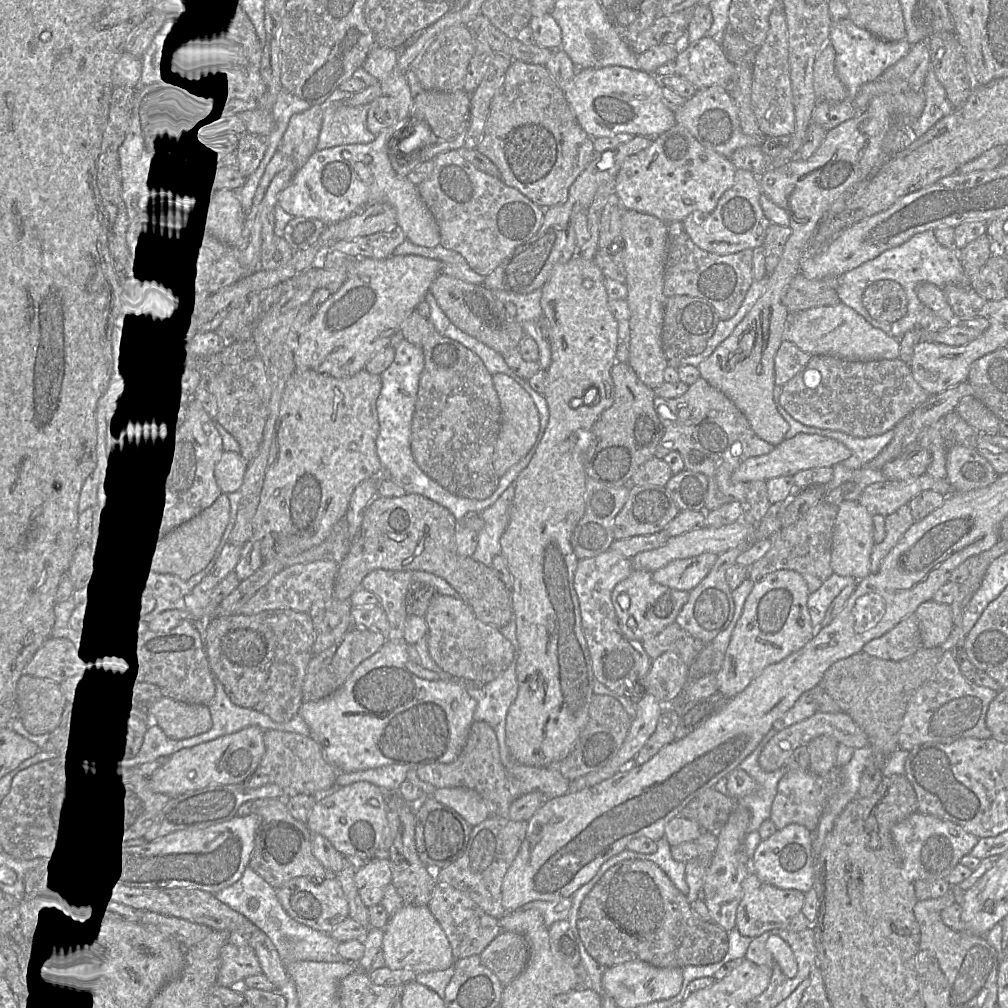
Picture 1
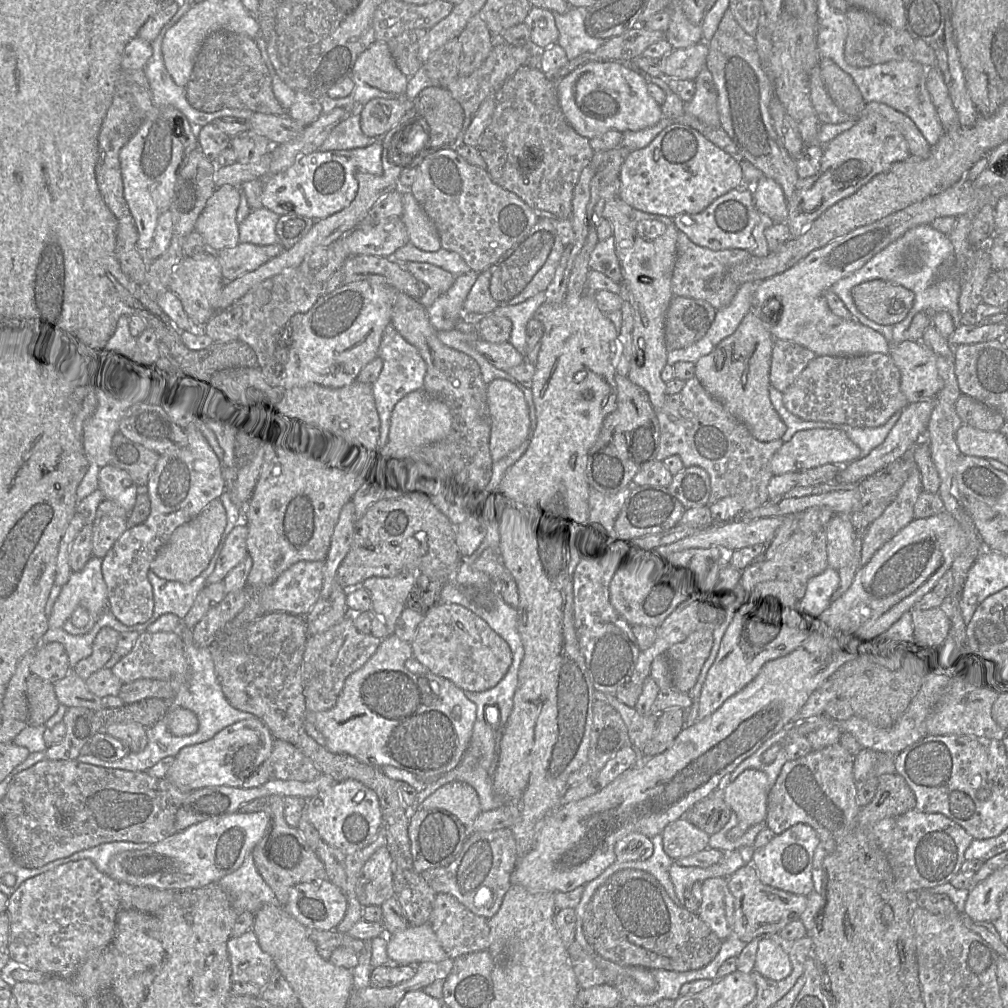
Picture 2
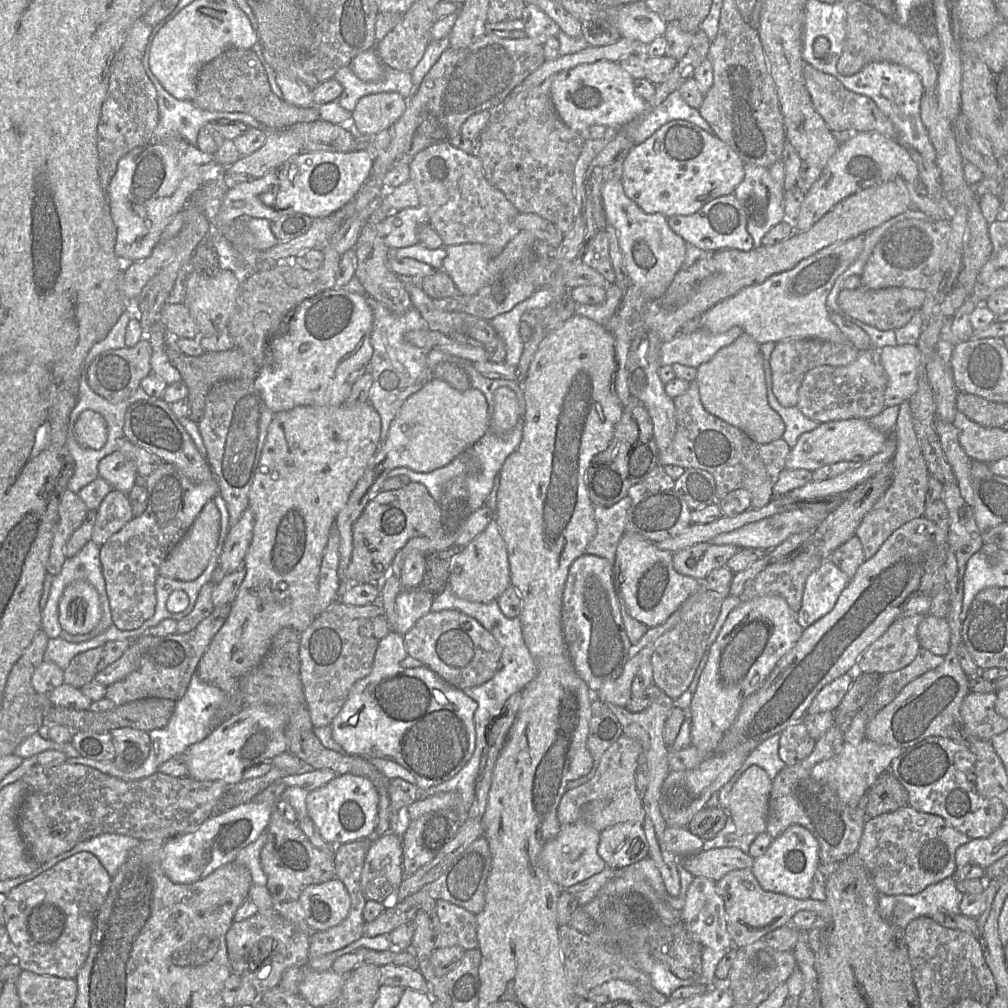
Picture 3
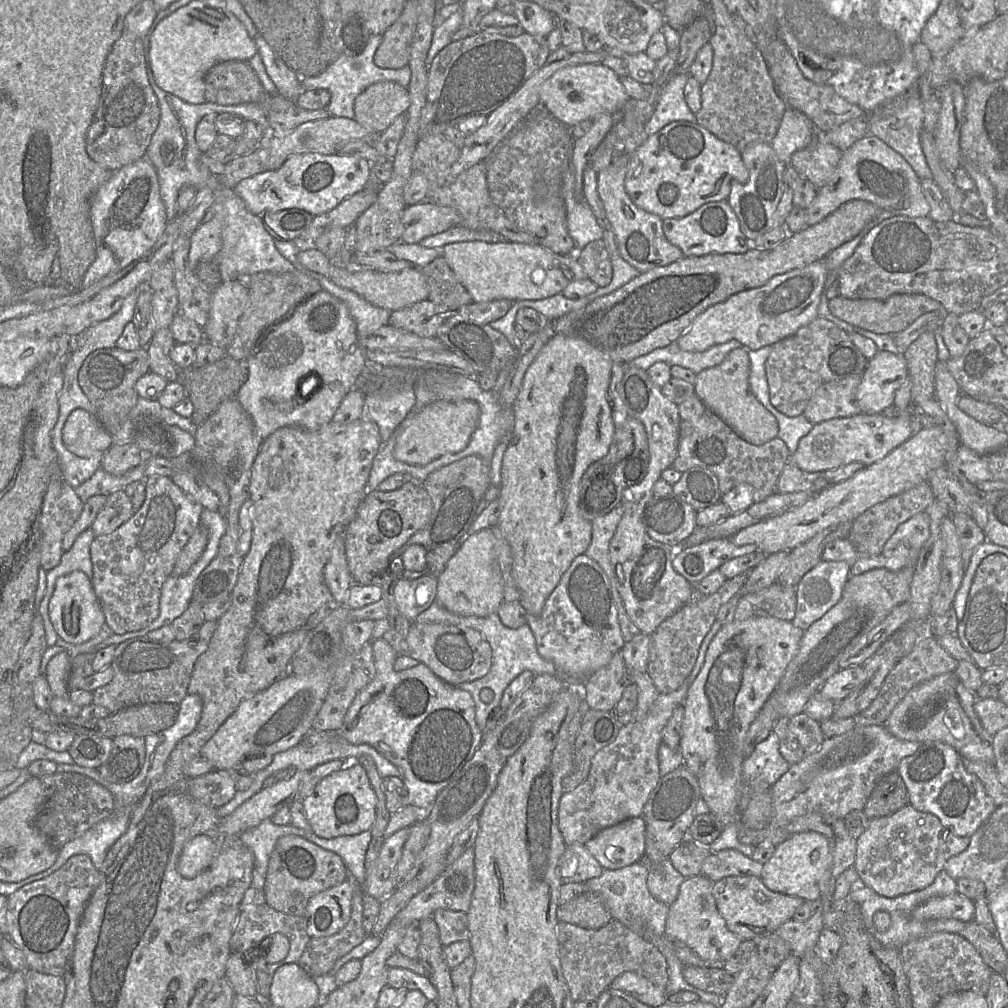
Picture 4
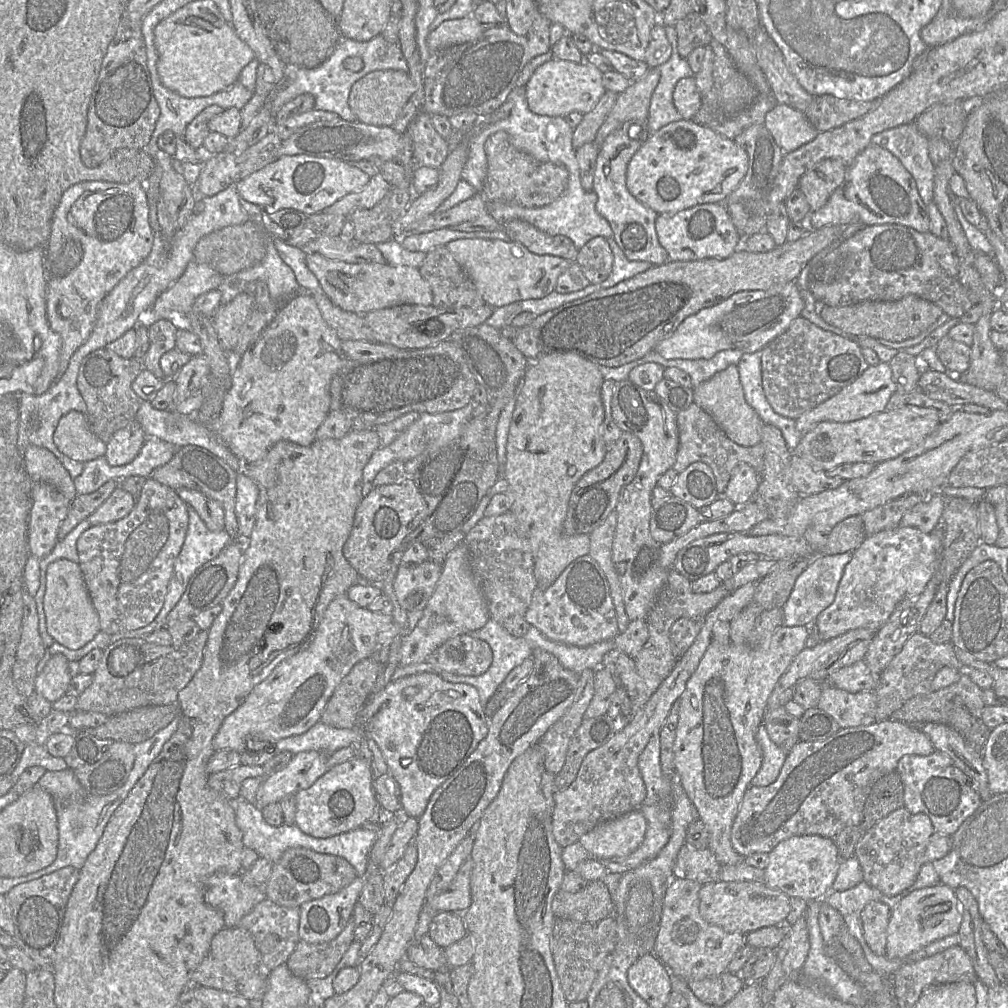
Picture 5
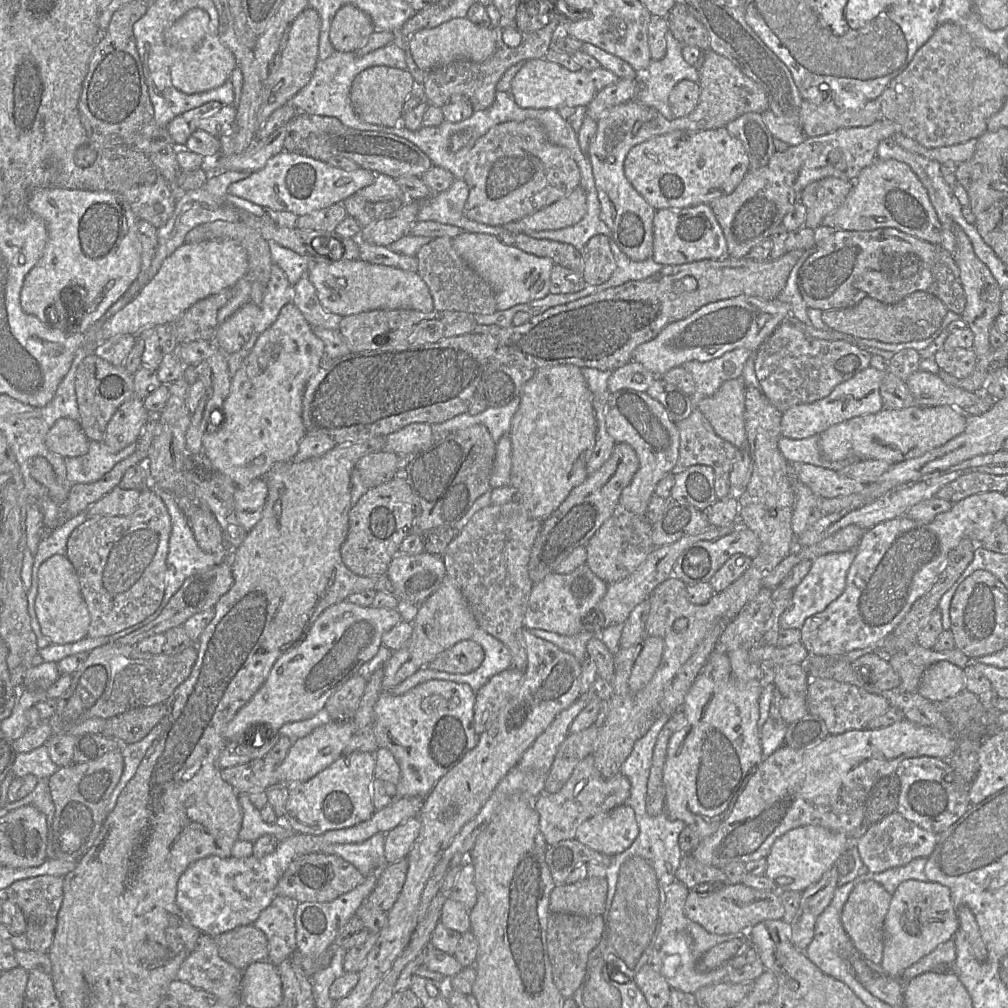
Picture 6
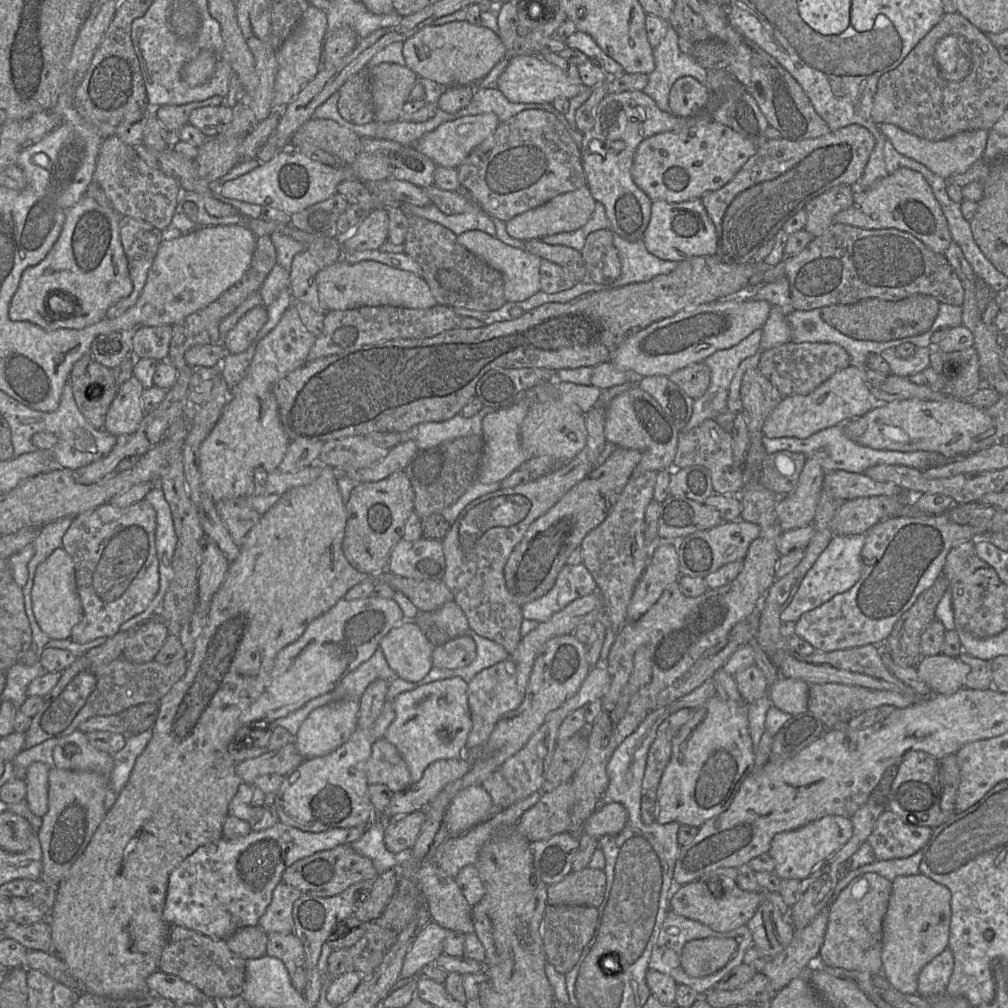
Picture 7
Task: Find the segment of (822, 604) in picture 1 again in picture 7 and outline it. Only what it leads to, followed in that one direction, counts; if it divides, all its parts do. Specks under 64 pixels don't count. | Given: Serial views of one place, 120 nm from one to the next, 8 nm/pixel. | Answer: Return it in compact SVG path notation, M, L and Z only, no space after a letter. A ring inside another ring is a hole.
M866 533L855 535L835 534L803 578L791 603L781 613L782 622L796 622L803 613L817 608L833 596L851 589L862 574L861 551L865 542Z

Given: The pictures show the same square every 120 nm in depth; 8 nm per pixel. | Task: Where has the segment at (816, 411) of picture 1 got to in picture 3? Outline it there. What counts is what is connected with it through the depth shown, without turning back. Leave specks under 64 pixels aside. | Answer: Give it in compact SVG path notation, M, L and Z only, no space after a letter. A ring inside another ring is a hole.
M870 348L860 351L858 358L846 366L823 365L808 371L798 390L796 407L806 417L820 423L852 418L869 420L885 408L887 382L887 375L880 361L880 351Z

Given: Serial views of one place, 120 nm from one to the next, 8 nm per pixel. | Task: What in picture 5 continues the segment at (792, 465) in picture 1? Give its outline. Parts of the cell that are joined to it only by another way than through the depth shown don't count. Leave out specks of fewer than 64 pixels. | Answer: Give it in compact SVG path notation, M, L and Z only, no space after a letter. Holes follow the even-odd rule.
M883 411L855 421L821 422L802 435L795 455L813 468L829 471L845 463L879 464L922 443L940 422L910 412Z

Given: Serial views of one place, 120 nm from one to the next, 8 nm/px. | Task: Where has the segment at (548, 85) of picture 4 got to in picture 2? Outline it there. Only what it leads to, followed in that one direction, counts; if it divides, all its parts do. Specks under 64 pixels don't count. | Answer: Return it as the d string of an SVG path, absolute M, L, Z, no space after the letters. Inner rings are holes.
M598 61L581 65L567 74L557 82L557 91L562 111L569 124L578 134L591 139L610 130L624 133L656 125L664 115L661 105L648 92L647 85L647 80L628 64L616 61Z

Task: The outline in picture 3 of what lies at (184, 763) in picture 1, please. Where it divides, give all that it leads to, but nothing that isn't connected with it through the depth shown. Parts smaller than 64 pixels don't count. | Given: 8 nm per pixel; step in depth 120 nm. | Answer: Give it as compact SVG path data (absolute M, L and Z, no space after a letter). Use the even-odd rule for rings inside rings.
M264 704L245 705L215 727L204 740L187 748L184 753L187 776L200 781L220 780L228 786L238 784L247 768L271 761L288 750L285 726L286 715L282 709Z

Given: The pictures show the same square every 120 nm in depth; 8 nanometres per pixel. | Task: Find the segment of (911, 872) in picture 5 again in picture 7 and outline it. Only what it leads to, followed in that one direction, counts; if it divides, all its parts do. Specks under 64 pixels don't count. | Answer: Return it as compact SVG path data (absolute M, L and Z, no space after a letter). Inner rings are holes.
M886 808L879 815L866 842L878 861L907 858L925 847L933 829L904 822Z

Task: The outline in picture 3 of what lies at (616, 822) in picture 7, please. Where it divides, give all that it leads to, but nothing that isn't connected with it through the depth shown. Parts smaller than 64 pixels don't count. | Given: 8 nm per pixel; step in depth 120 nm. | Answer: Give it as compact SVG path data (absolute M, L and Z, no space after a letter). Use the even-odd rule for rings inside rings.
M618 823L600 832L597 848L607 867L618 869L648 856L649 845L642 824Z

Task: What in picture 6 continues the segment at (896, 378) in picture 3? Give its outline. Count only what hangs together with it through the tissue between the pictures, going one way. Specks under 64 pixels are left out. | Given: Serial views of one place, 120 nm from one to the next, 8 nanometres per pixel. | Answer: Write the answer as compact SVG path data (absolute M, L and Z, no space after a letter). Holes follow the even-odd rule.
M868 367L851 379L838 384L826 397L812 403L799 404L782 413L781 435L791 439L804 439L819 435L832 425L853 417L873 414L884 408L880 385L885 372Z

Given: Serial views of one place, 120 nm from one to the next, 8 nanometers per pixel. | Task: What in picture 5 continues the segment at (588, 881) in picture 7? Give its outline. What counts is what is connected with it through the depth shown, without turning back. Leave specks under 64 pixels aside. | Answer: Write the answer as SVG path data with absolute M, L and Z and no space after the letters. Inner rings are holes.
M596 880L574 893L559 889L552 900L552 911L556 918L598 922L614 914L614 902L607 886Z

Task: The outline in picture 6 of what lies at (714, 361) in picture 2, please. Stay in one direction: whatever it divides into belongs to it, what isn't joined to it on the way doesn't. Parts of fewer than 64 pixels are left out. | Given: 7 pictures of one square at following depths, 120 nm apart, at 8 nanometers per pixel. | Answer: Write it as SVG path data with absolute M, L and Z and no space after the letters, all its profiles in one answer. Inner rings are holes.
M742 377L727 380L715 394L702 399L697 406L717 435L738 449L747 448L745 391L746 385Z

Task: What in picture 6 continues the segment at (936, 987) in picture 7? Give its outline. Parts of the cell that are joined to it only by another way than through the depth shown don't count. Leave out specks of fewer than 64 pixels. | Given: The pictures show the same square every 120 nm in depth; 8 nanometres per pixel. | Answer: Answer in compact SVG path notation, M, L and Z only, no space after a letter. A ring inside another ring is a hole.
M950 939L907 968L899 980L905 983L926 972L948 971L955 959L956 946L954 940Z

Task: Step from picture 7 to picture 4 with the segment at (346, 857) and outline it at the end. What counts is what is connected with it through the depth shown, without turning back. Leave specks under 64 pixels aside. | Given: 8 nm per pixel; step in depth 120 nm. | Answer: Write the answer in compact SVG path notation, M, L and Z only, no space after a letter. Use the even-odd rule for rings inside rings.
M287 835L278 839L265 873L265 903L288 915L304 916L307 903L314 895L339 885L349 874L343 859L303 837Z

